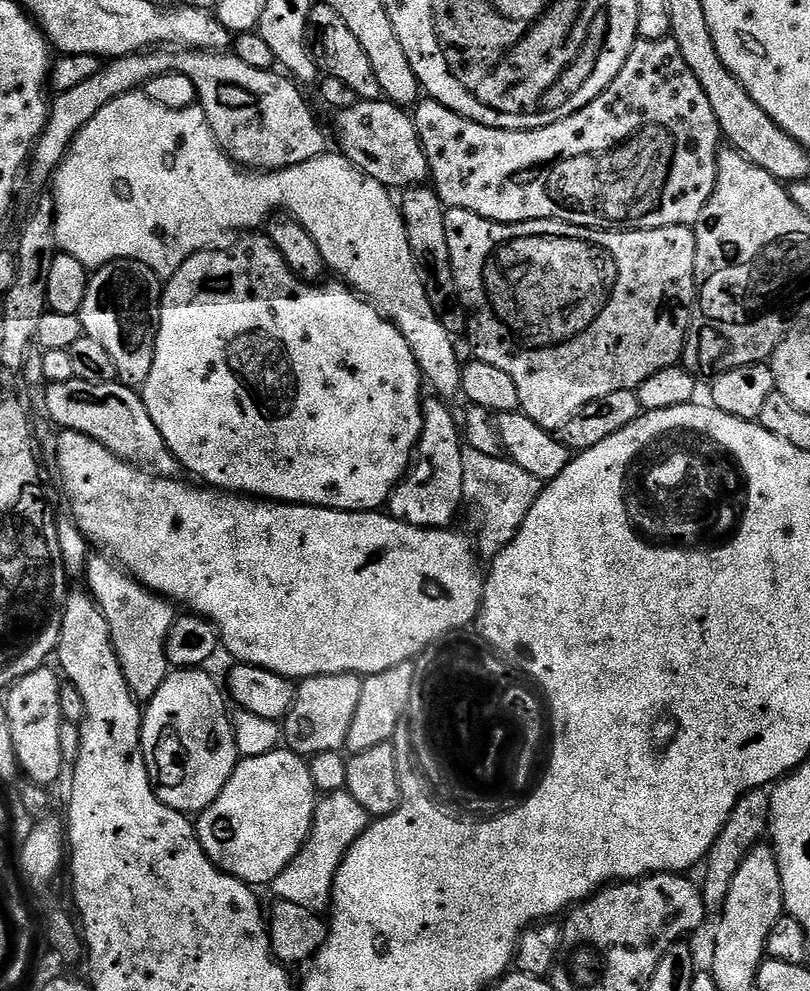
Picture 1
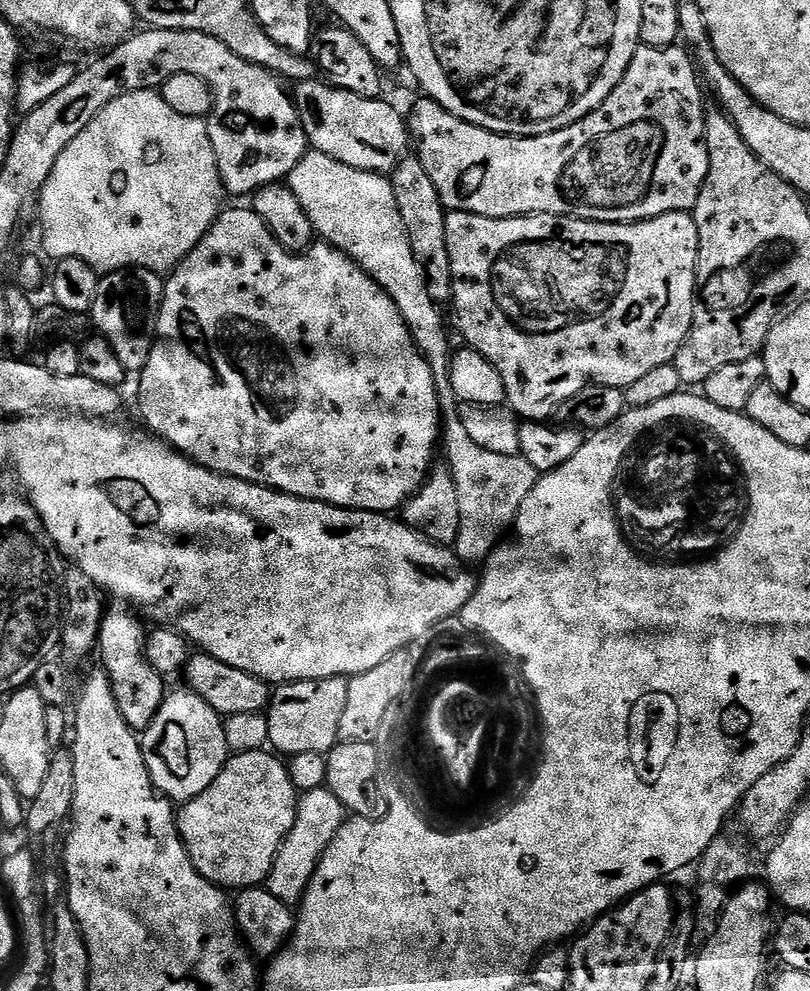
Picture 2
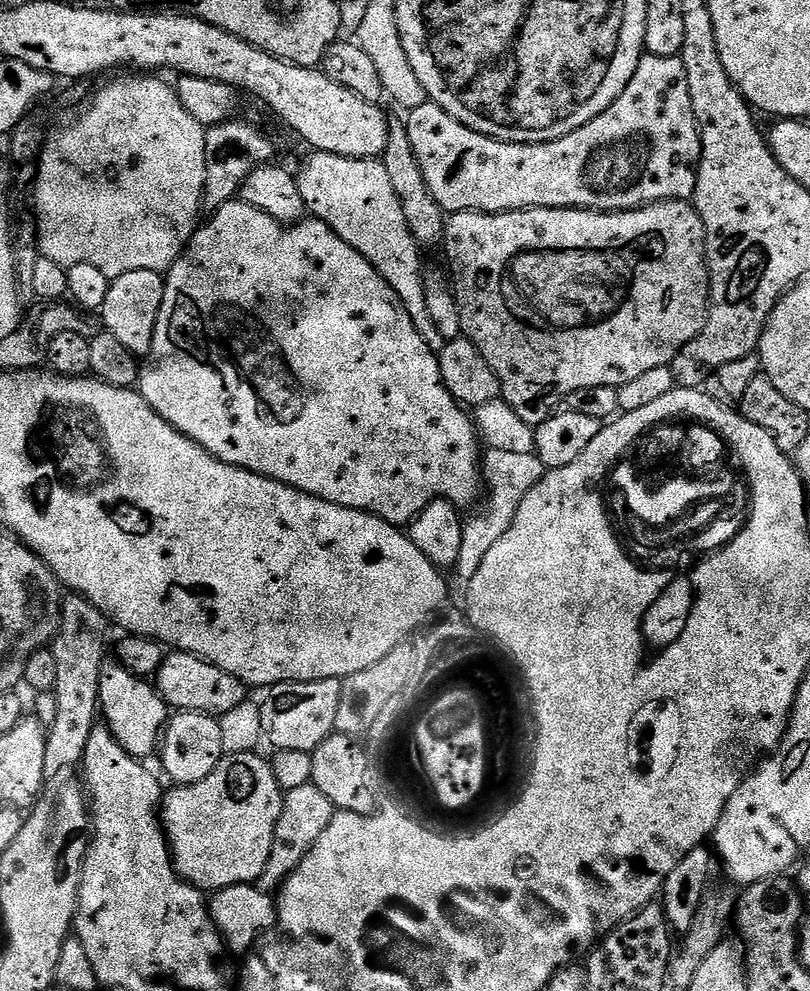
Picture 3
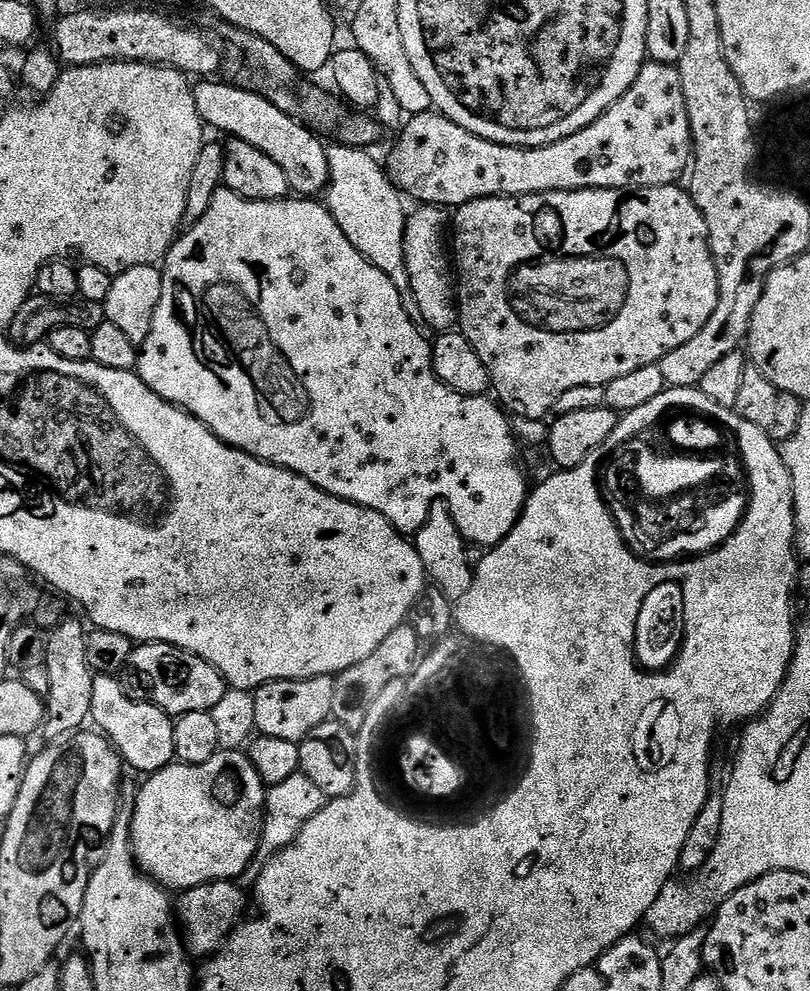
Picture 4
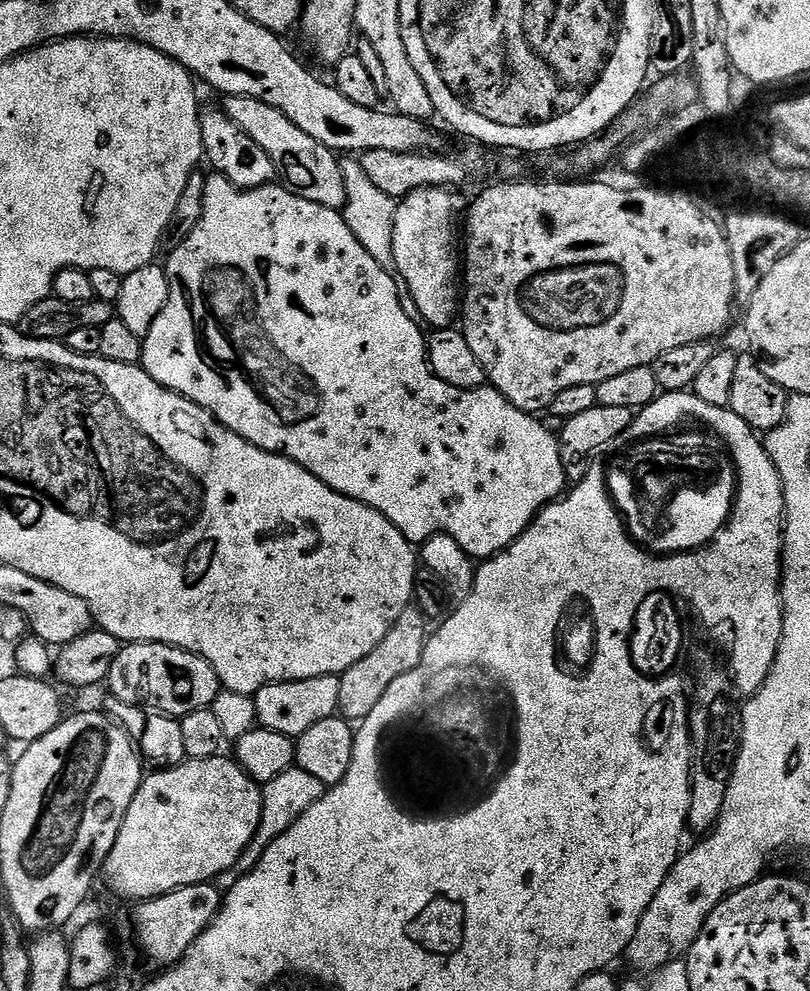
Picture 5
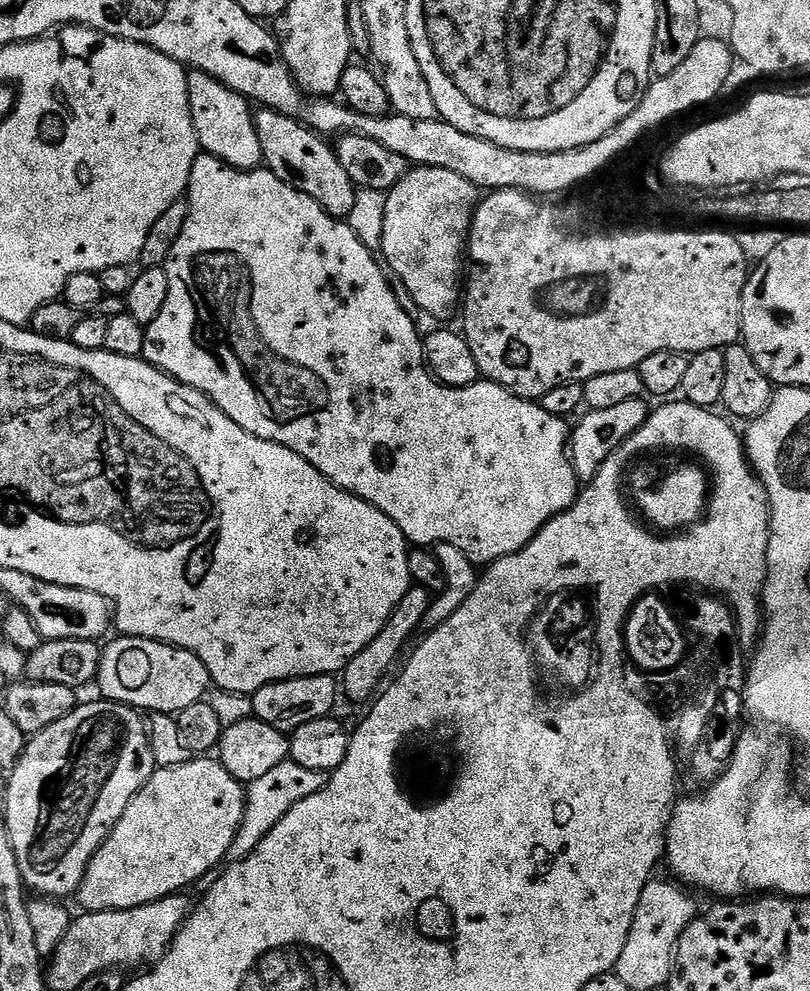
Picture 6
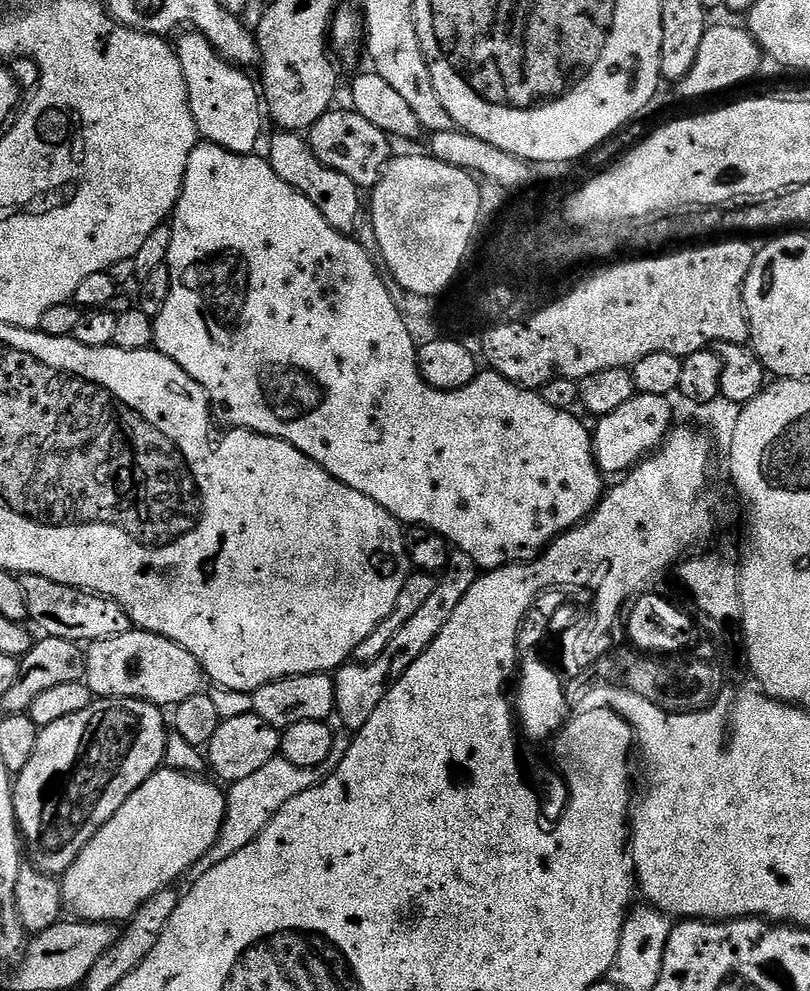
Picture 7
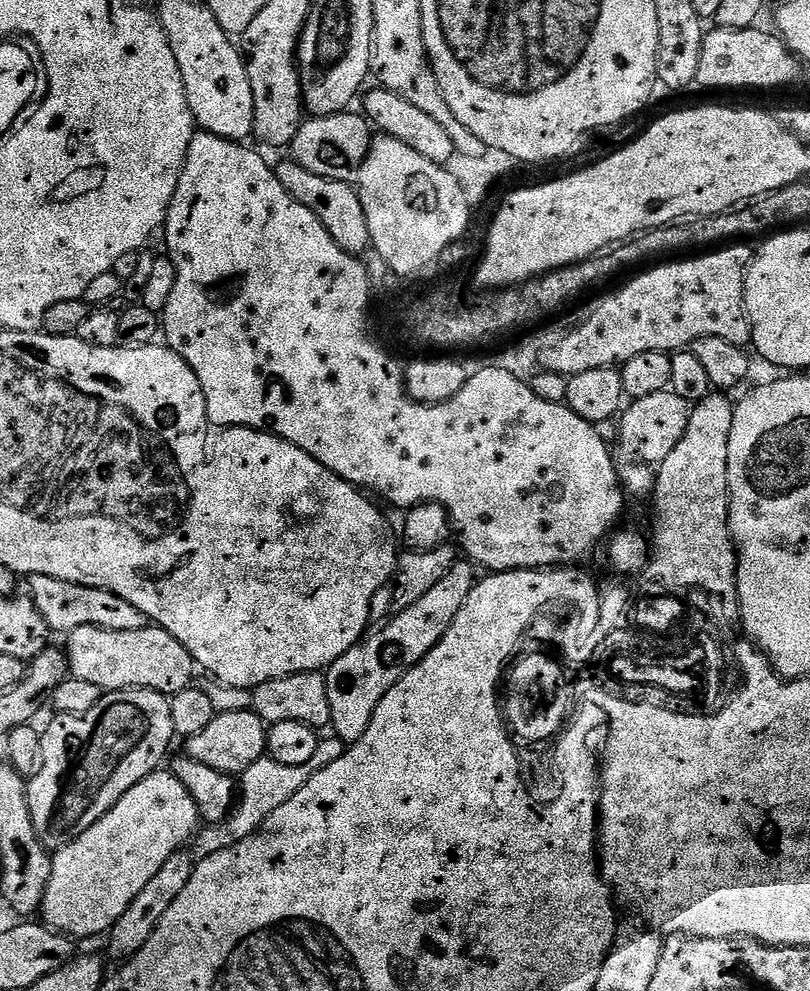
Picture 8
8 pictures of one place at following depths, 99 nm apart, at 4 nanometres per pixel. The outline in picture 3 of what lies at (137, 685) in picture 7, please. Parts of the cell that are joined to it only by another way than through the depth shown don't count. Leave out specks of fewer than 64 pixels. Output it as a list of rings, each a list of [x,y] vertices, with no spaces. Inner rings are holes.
[[[179,650],[169,651],[160,661],[154,673],[154,687],[169,709],[207,712],[217,718],[225,716],[246,699],[246,685],[241,680],[226,674],[226,670],[218,670],[218,666],[206,662],[200,656]]]

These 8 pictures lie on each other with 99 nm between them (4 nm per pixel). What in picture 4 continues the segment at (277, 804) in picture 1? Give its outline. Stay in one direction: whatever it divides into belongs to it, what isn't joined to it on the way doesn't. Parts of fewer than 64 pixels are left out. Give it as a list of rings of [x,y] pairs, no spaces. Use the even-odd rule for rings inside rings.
[[[219,751],[214,758],[210,758],[201,764],[182,764],[173,762],[161,772],[151,773],[148,780],[140,788],[140,793],[136,796],[136,805],[132,808],[130,815],[130,843],[135,855],[136,862],[140,866],[140,871],[151,876],[158,884],[164,885],[165,889],[187,890],[194,886],[209,884],[215,880],[235,881],[250,866],[250,862],[256,859],[256,852],[260,848],[260,836],[264,832],[264,797],[266,795],[266,785],[258,770],[250,762],[250,758],[243,751],[235,752]]]

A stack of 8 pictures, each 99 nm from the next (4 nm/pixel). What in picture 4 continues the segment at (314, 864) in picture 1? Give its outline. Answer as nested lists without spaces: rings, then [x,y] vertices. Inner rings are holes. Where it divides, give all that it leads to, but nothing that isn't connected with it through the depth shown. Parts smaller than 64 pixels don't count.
[[[300,771],[296,772],[286,782],[278,782],[267,789],[264,797],[264,832],[260,836],[260,848],[256,852],[256,859],[242,870],[238,883],[245,890],[255,889],[258,878],[262,874],[265,864],[272,857],[277,856],[283,848],[289,848],[298,838],[298,834],[318,810],[325,806],[326,798],[310,778],[306,778]]]

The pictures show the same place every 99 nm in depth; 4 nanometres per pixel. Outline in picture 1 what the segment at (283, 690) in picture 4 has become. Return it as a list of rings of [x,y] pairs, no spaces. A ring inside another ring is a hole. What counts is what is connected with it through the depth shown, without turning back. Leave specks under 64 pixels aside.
[[[352,673],[333,676],[310,676],[296,684],[296,697],[292,708],[282,721],[282,740],[299,756],[311,758],[323,752],[339,752],[344,748],[358,698],[362,694],[362,680]]]

